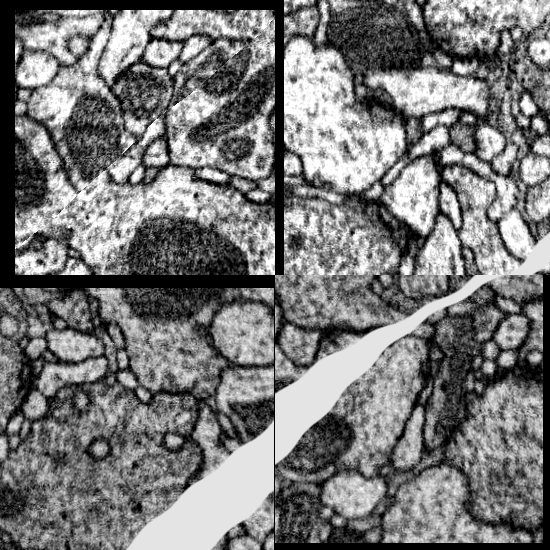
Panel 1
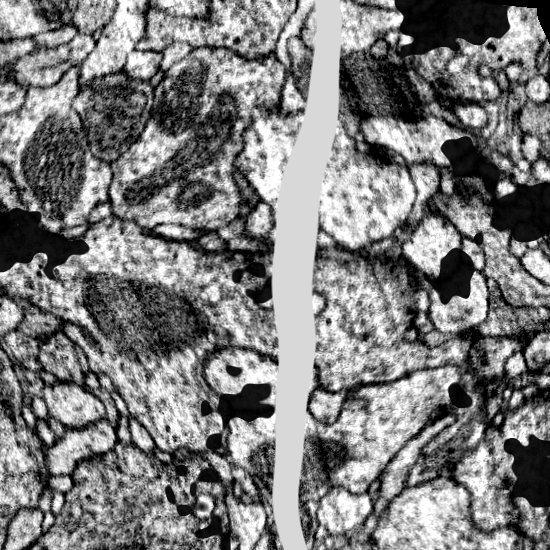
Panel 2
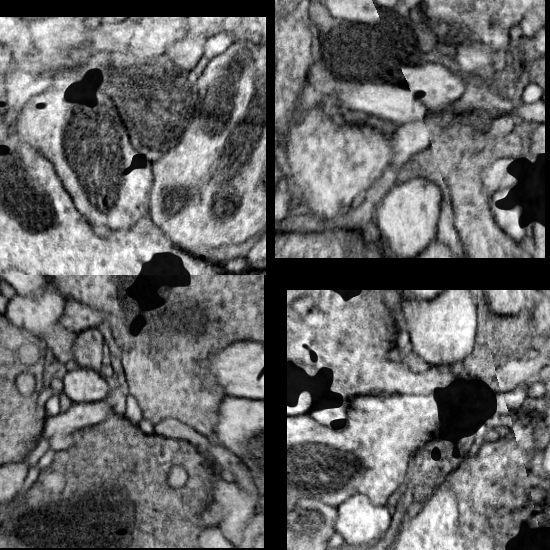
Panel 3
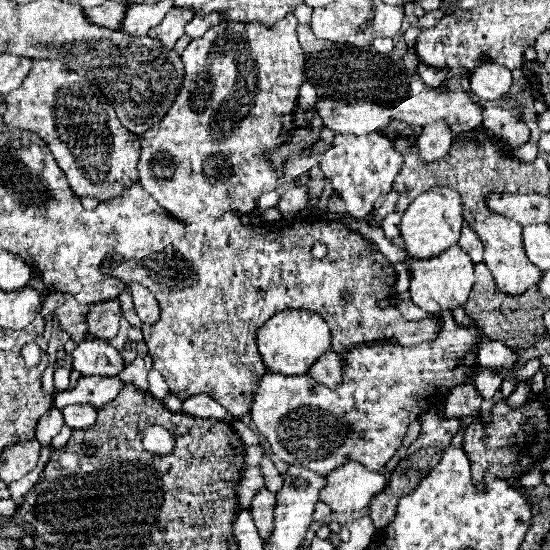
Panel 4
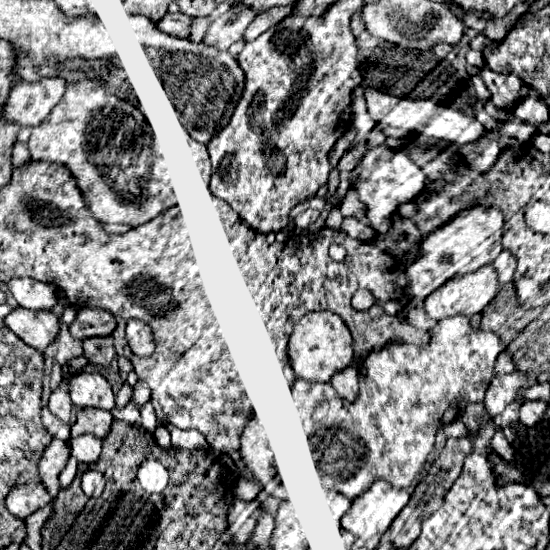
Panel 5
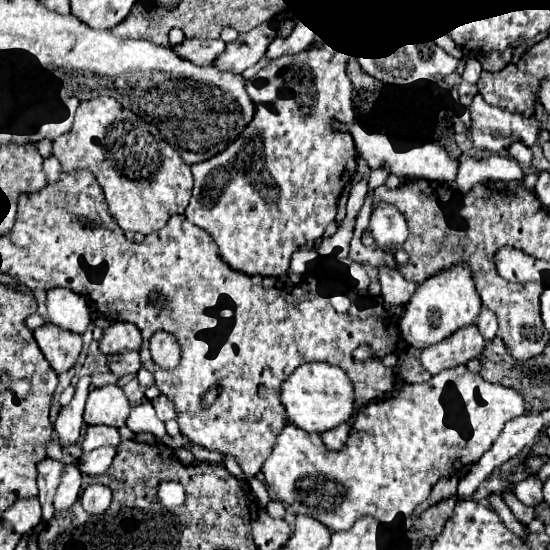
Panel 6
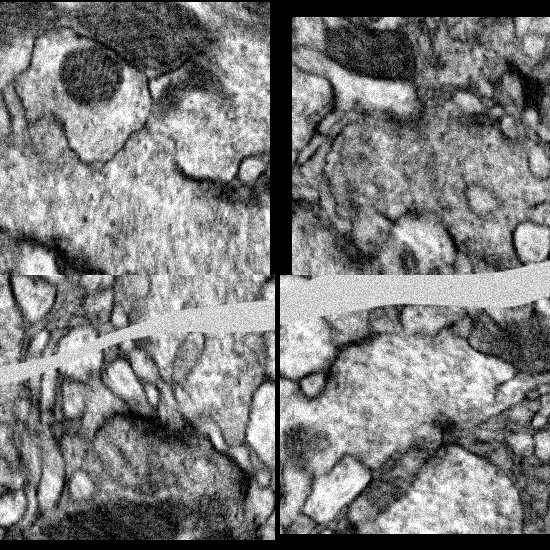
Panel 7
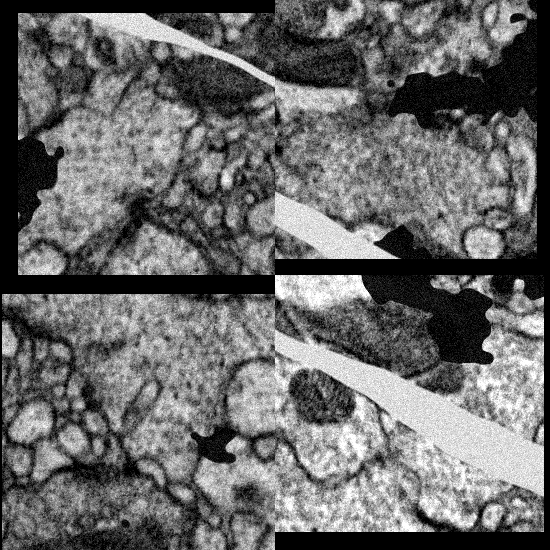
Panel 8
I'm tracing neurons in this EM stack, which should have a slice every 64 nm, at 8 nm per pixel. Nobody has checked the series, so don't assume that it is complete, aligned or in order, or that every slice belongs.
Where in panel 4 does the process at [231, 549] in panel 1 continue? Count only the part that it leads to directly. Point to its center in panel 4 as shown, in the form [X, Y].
[251, 547]

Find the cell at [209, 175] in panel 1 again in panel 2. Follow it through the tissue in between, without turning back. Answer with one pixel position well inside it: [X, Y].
[169, 232]

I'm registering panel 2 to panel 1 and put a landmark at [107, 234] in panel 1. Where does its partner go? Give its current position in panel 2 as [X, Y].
[58, 286]

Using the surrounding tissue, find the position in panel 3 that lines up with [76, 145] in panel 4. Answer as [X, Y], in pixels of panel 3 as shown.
[83, 167]

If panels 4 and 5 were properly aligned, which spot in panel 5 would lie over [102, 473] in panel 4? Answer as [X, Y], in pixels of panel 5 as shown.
[106, 509]

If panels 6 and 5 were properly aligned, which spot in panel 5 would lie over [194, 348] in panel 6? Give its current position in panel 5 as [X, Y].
[172, 331]

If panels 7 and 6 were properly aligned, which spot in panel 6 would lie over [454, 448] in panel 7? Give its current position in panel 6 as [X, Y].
[469, 503]

